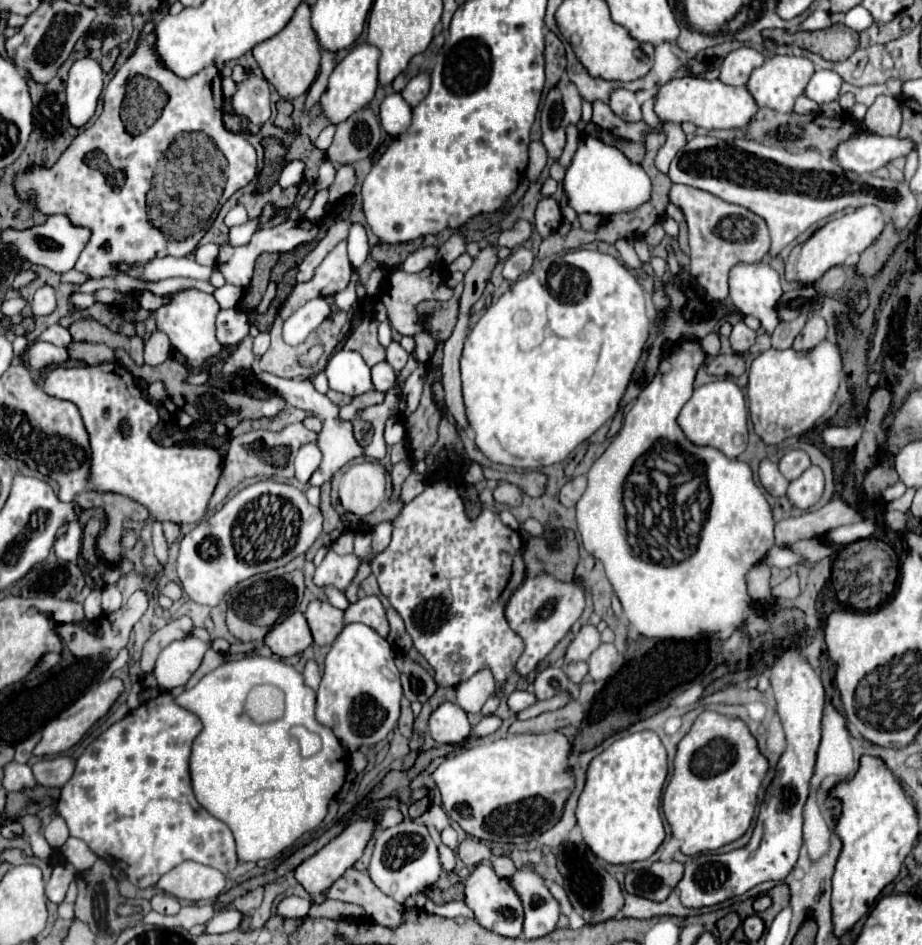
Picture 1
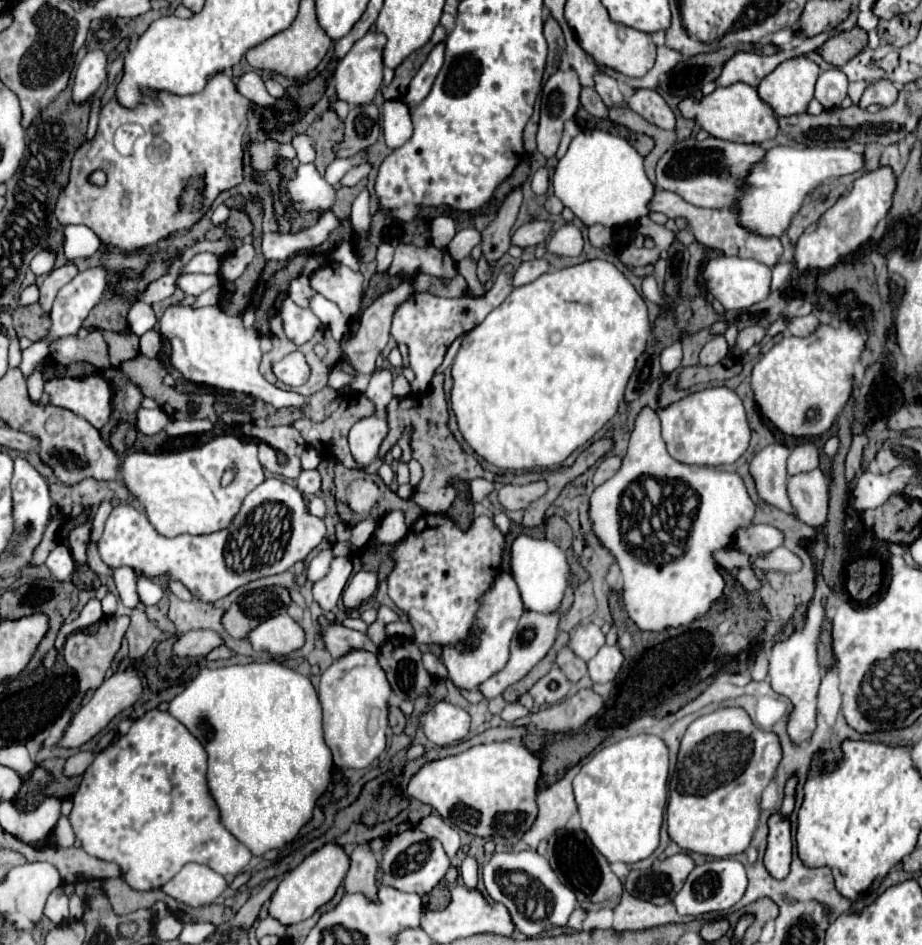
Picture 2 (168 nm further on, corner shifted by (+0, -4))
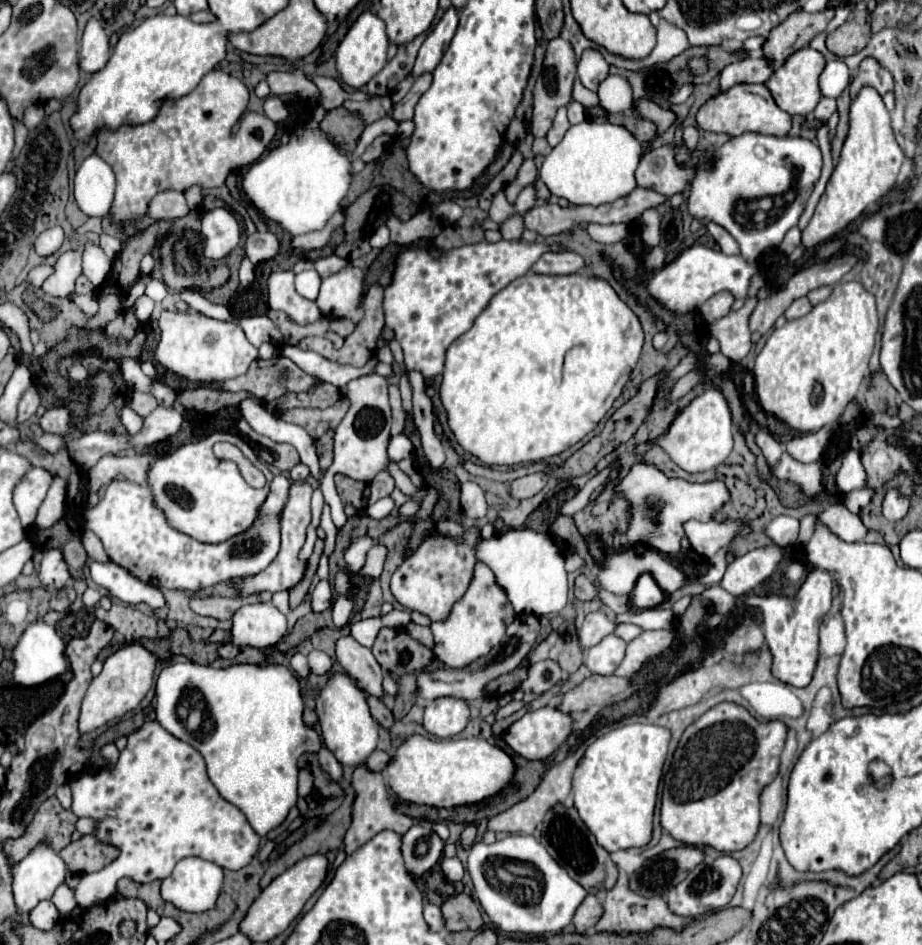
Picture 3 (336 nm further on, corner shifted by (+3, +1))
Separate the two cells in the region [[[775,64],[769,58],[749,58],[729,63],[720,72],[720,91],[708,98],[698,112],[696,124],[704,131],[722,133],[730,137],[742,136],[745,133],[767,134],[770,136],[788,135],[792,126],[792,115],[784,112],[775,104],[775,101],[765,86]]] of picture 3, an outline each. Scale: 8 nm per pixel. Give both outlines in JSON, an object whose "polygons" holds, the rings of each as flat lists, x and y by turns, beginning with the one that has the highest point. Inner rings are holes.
{"polygons":[[[749,58,729,63,720,72,720,91,735,84,764,84,774,72,775,64,769,58]],[[735,84,731,88,719,91,718,94,708,98,698,112,696,112,696,124,704,131,722,133,730,137,742,136,745,133,767,134,770,136,788,135,792,122,788,112,784,112,775,104,764,84]]]}

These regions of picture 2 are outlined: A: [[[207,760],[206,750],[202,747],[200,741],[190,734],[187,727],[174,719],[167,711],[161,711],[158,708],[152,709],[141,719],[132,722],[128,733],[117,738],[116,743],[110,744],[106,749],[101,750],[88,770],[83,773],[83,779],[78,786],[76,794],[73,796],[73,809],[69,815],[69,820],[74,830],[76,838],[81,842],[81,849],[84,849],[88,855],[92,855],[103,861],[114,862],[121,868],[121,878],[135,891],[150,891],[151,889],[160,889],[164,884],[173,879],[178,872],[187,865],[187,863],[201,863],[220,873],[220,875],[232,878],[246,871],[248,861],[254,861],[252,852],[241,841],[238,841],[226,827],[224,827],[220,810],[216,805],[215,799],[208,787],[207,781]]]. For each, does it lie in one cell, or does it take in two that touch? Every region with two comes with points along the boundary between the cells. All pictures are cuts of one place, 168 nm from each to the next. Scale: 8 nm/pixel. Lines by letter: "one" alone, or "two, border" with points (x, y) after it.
A: one

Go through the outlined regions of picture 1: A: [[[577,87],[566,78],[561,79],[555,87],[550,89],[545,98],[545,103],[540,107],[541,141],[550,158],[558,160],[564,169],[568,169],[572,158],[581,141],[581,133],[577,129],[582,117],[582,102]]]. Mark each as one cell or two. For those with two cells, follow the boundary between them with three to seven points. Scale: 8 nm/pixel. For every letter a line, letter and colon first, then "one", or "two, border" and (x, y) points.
A: two, border (576, 126), (570, 125), (566, 129), (566, 141), (558, 159)

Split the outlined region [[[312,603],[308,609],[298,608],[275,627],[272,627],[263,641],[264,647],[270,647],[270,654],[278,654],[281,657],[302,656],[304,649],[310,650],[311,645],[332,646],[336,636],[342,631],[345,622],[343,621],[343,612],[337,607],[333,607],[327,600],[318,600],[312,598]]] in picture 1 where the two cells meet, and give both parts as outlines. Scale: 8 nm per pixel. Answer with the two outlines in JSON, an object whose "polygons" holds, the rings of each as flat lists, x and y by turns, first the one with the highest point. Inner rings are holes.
{"polygons":[[[312,598,308,609,303,609,303,614,312,632,314,644,319,646,332,646,336,636,342,631,345,622,343,612,333,607,327,600]],[[298,608,275,627,272,627,263,641,264,647,270,647,270,654,281,657,302,656,304,649,310,650,314,644,312,632,302,609]]]}

